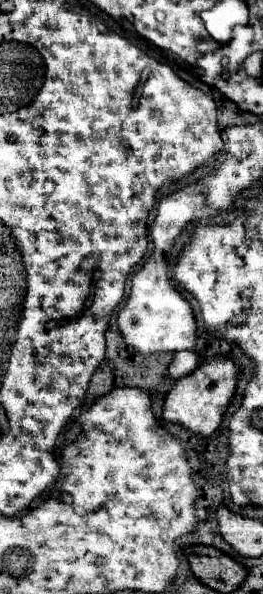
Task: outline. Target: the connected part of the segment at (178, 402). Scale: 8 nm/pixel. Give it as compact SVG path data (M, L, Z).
M224 356L204 360L194 372L180 378L174 384L174 388L168 392L166 402L164 402L164 420L178 422L184 428L198 432L202 436L214 434L222 422L222 416L224 416L232 396L234 396L240 370L242 368L236 362L232 362L230 358L224 358Z

